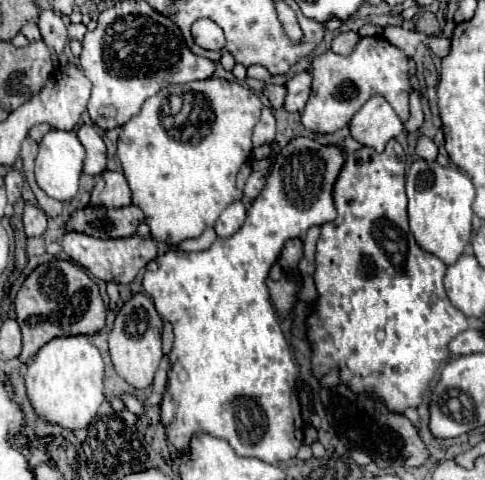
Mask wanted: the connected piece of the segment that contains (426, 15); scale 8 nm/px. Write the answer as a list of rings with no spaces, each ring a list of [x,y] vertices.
[[[424,11],[418,21],[416,21],[416,29],[424,35],[438,35],[440,33],[440,25],[438,25],[438,19],[434,13],[430,11]]]

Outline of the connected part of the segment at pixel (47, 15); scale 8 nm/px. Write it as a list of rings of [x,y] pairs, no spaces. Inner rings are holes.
[[[50,9],[48,11],[42,11],[40,13],[40,19],[38,19],[38,27],[40,27],[40,33],[42,33],[44,43],[48,45],[50,53],[52,53],[54,63],[58,65],[58,57],[60,57],[62,49],[68,43],[68,31],[66,31],[66,25],[64,25],[62,17],[58,17]]]

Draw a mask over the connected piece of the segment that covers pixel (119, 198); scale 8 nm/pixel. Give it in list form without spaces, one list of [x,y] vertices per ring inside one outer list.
[[[104,171],[100,181],[94,185],[90,203],[92,207],[122,207],[130,205],[130,187],[122,173],[118,171]]]

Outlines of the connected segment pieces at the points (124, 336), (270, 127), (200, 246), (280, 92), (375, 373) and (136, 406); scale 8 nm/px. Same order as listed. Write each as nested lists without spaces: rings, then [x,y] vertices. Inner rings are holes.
[[[138,293],[118,311],[114,327],[108,335],[108,345],[116,373],[122,379],[126,379],[132,387],[146,389],[152,383],[162,357],[162,319],[150,297]]]
[[[268,107],[262,109],[262,117],[258,121],[258,125],[254,127],[254,135],[252,135],[252,145],[260,147],[260,145],[270,145],[276,137],[276,119],[272,115],[272,111]]]
[[[208,227],[200,237],[182,241],[182,243],[180,243],[180,249],[182,249],[182,251],[204,251],[204,249],[208,249],[208,247],[216,241],[216,237],[218,237],[216,231],[214,231],[212,227]]]
[[[266,85],[264,95],[268,95],[270,103],[274,107],[280,107],[284,103],[284,95],[286,95],[286,87],[284,85]]]
[[[390,139],[382,153],[370,147],[360,147],[346,155],[340,179],[336,179],[336,187],[332,189],[338,215],[334,221],[320,225],[314,257],[318,299],[306,319],[312,375],[320,379],[336,365],[344,385],[358,395],[366,393],[368,397],[382,401],[396,413],[404,413],[408,407],[418,407],[422,403],[422,395],[438,367],[450,359],[448,343],[460,331],[468,329],[466,315],[448,301],[442,283],[450,265],[444,265],[438,257],[422,251],[408,227],[404,169],[406,155],[396,139]]]
[[[122,395],[122,401],[126,403],[126,409],[132,411],[132,413],[136,413],[138,417],[142,417],[142,415],[146,413],[146,405],[144,405],[144,401],[140,401],[140,399],[132,397],[132,395]]]

